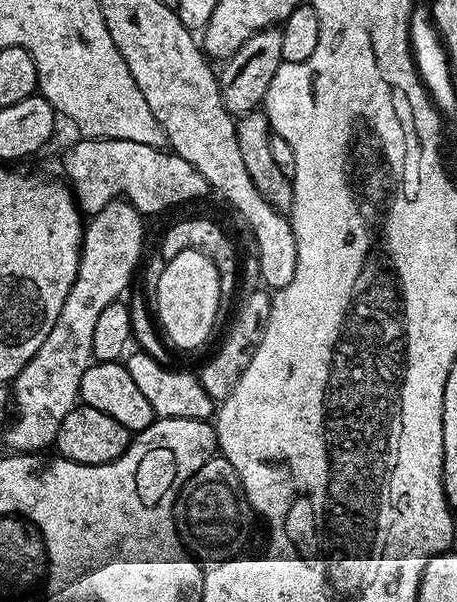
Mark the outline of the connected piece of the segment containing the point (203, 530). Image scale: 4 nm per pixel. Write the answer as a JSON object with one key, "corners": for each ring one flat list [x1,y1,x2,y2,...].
{"corners":[[223,455,210,458,176,496,176,531,191,556,204,563,219,563,235,557,252,533,254,510,244,494,238,471]]}

